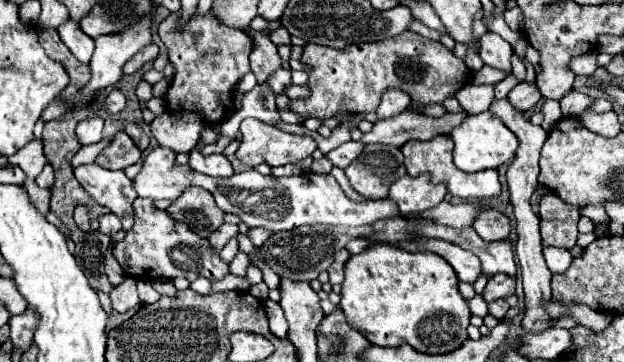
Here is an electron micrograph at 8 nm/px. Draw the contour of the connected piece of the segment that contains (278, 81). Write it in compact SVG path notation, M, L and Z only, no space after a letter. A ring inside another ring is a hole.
M278 69L278 73L272 73L270 77L268 77L268 85L274 89L274 93L276 95L280 95L280 93L284 93L284 89L288 87L288 85L292 85L292 81L290 81L290 69Z

